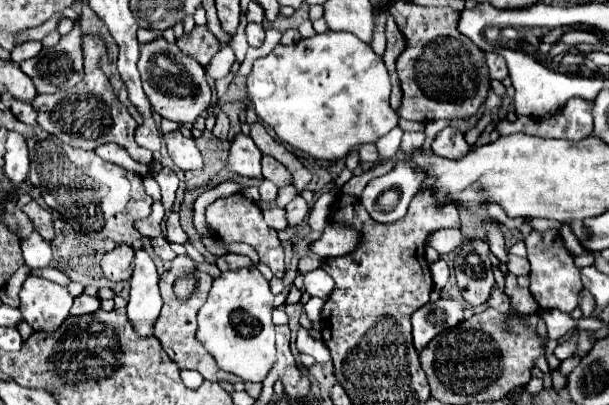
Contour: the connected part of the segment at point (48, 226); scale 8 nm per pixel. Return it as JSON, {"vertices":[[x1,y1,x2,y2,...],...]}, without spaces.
{"vertices":[[34,200,28,202,26,206,22,206,22,210,26,210,26,214,34,220,38,234,40,234,46,242,50,242,50,240,56,238,56,232,54,232,54,220,52,220,52,214,50,214,48,210,44,210,42,206,38,206]]}

